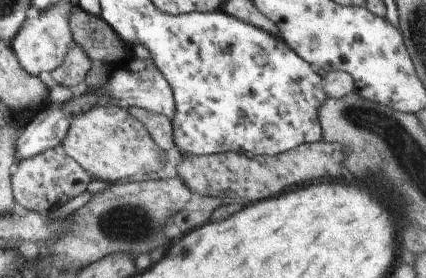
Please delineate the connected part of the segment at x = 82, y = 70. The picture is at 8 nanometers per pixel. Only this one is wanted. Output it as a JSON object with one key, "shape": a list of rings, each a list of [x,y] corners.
{"shape":[[[74,43],[62,65],[51,71],[51,76],[58,85],[64,85],[76,91],[84,85],[91,67],[92,59],[86,55],[80,45]]]}

